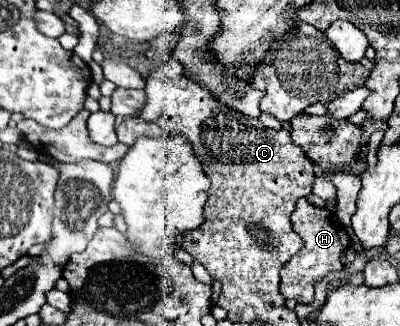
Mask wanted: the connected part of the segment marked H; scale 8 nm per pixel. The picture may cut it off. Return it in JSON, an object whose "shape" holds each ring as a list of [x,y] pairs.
{"shape":[[[306,197],[298,199],[294,213],[290,215],[290,223],[292,223],[292,229],[302,237],[304,245],[298,251],[298,255],[294,255],[290,259],[290,263],[286,263],[286,267],[282,267],[280,291],[282,291],[284,299],[294,299],[298,303],[312,303],[314,285],[320,283],[326,273],[342,269],[342,255],[350,247],[350,239],[348,239],[344,225],[334,215],[334,211],[330,211],[326,207],[320,209],[320,207],[312,205]]]}

